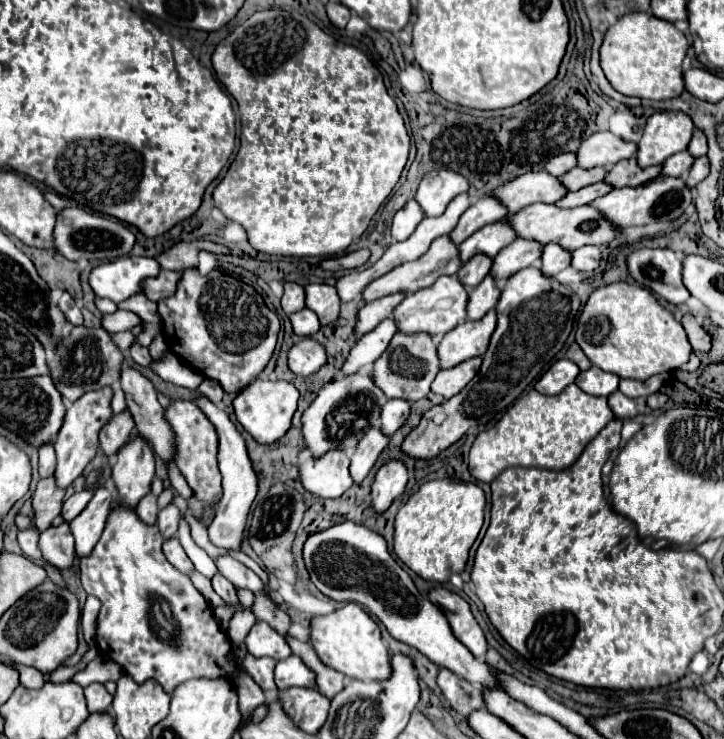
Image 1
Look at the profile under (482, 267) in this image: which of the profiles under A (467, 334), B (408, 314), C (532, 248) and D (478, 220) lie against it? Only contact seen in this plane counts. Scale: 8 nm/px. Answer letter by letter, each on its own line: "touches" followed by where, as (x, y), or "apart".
A: apart
B: touches (461, 282)
C: touches (490, 266)
D: apart

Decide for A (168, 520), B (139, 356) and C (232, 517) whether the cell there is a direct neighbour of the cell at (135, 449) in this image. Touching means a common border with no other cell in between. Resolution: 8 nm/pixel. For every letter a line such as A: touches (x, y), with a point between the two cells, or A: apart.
A: apart
B: apart
C: apart

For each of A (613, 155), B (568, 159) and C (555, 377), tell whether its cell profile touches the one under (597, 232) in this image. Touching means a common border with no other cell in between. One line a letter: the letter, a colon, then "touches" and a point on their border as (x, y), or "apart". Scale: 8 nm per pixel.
A: apart
B: apart
C: apart

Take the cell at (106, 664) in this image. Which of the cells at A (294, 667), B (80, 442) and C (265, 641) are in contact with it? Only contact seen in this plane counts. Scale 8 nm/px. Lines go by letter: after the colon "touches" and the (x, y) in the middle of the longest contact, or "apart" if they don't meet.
A: apart
B: apart
C: apart

